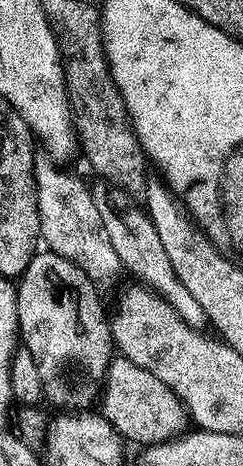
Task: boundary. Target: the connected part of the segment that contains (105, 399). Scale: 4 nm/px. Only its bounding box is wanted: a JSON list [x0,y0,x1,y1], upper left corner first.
[100,357,188,445]

